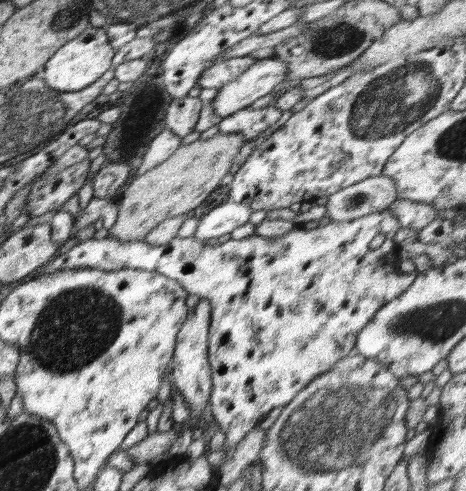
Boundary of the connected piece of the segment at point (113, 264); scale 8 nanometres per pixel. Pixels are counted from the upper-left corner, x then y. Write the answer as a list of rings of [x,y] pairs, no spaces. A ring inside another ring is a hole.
[[[389,209],[382,210],[381,212],[374,212],[373,214],[368,214],[367,216],[362,216],[361,218],[355,219],[355,220],[348,220],[348,221],[330,221],[327,225],[325,226],[319,226],[314,229],[306,230],[302,227],[294,228],[291,232],[288,232],[287,234],[284,234],[283,236],[279,237],[269,237],[265,238],[263,236],[247,236],[245,238],[242,238],[241,240],[233,240],[229,239],[225,243],[217,243],[217,246],[215,246],[215,280],[213,280],[213,245],[207,245],[204,243],[200,243],[197,239],[194,237],[189,237],[189,238],[179,238],[175,237],[173,240],[170,240],[167,245],[150,245],[147,241],[145,240],[134,240],[133,242],[121,242],[118,238],[113,238],[112,236],[107,236],[103,239],[87,239],[85,242],[78,243],[75,245],[73,248],[71,248],[68,252],[65,252],[63,255],[57,256],[57,258],[52,259],[49,263],[47,263],[43,268],[41,268],[38,272],[34,273],[34,276],[41,275],[41,274],[50,274],[50,272],[55,272],[55,271],[73,271],[75,269],[79,268],[97,268],[97,269],[102,269],[105,271],[117,271],[118,269],[123,269],[123,268],[131,268],[131,269],[140,269],[140,270],[147,270],[151,272],[158,272],[159,274],[162,274],[163,276],[167,276],[173,280],[177,280],[181,286],[188,291],[190,295],[196,294],[199,296],[201,299],[207,299],[211,303],[211,308],[212,308],[212,313],[211,313],[211,320],[210,320],[210,329],[209,329],[209,338],[208,338],[208,346],[209,346],[209,362],[211,362],[210,366],[210,375],[211,375],[211,382],[212,382],[212,389],[210,392],[210,399],[208,402],[211,404],[210,409],[211,412],[214,416],[214,420],[216,421],[216,424],[218,425],[219,430],[223,431],[226,434],[225,442],[224,442],[224,448],[223,450],[226,452],[225,458],[227,456],[227,452],[239,443],[240,440],[243,440],[245,435],[248,432],[251,432],[253,428],[258,427],[259,419],[266,415],[270,410],[273,410],[273,408],[277,408],[277,406],[285,406],[286,404],[289,404],[290,400],[293,400],[295,396],[297,396],[298,392],[301,392],[303,388],[305,388],[305,385],[309,384],[312,382],[312,380],[316,380],[316,378],[320,375],[323,374],[324,372],[327,372],[330,368],[333,368],[342,358],[345,358],[346,356],[349,356],[352,354],[354,350],[354,346],[357,340],[357,334],[365,328],[365,325],[375,316],[375,313],[384,305],[387,304],[389,301],[392,301],[393,299],[396,299],[397,296],[399,296],[402,292],[405,292],[410,286],[411,283],[417,278],[417,275],[419,272],[415,273],[409,273],[409,275],[405,275],[405,272],[400,272],[398,271],[397,268],[397,254],[398,254],[398,244],[397,240],[393,240],[393,236],[395,236],[395,233],[397,230],[399,230],[400,224],[398,223],[397,217],[393,216],[393,213]],[[377,234],[385,234],[385,240],[383,244],[379,248],[371,249],[369,247],[369,244],[371,244],[371,240],[377,236]]]

